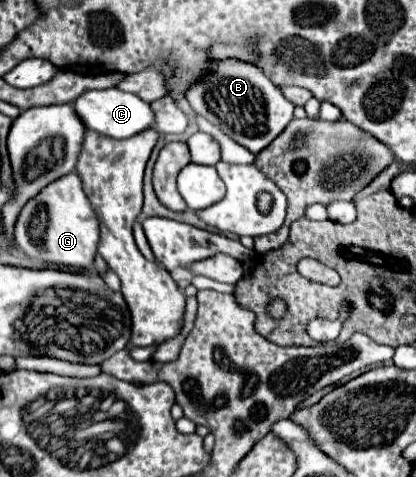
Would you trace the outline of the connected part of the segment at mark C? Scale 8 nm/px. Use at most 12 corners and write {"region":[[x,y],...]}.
{"region":[[119,88],[73,106],[89,130],[131,136],[155,126],[151,104]]}

